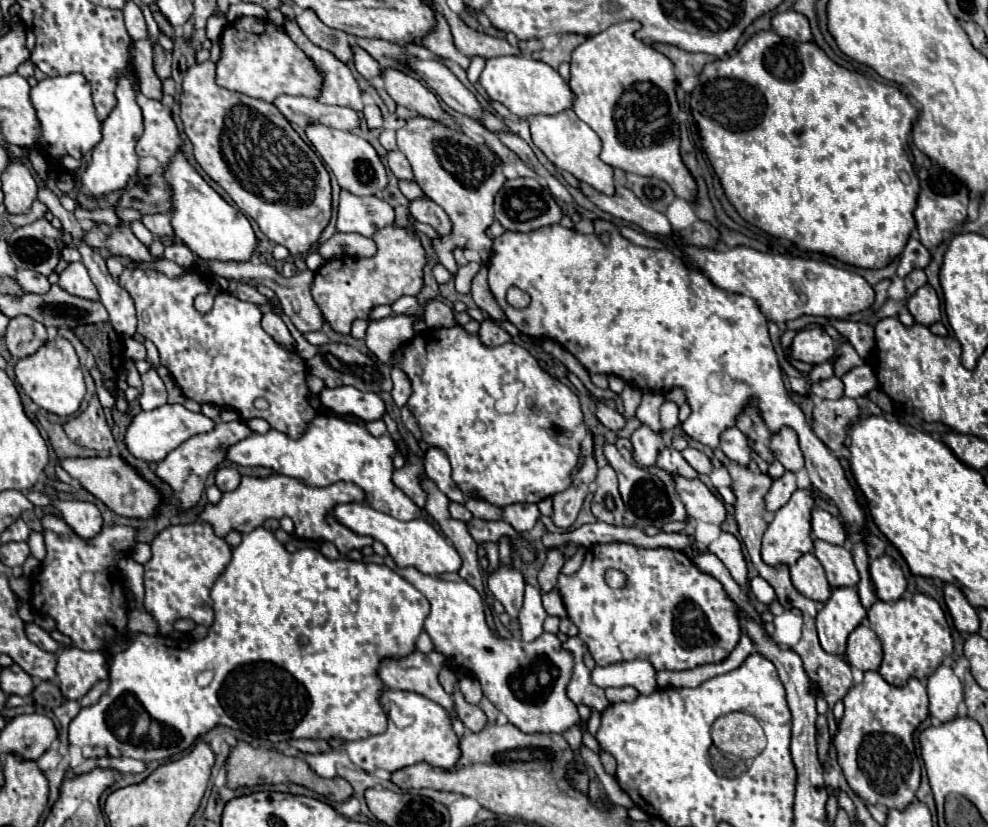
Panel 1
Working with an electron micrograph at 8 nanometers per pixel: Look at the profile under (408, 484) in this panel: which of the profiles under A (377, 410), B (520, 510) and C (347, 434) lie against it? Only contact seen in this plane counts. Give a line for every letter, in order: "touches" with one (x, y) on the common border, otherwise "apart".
A: apart
B: apart
C: touches (405, 492)

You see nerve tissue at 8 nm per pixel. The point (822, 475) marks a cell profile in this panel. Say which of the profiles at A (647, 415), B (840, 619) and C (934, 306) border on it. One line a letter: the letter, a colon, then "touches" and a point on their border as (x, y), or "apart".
A: touches (654, 392)
B: touches (860, 599)
C: apart

